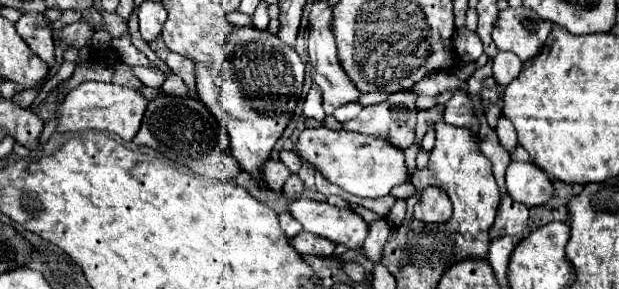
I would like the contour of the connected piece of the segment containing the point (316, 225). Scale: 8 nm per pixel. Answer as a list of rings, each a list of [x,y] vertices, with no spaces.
[[[300,197],[288,205],[288,211],[306,231],[334,243],[344,243],[348,249],[360,247],[368,235],[368,223],[360,215],[322,201]]]

